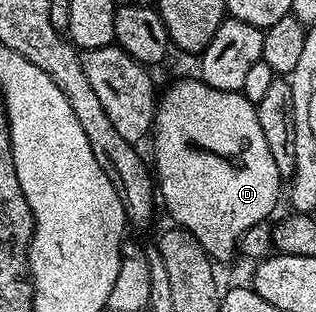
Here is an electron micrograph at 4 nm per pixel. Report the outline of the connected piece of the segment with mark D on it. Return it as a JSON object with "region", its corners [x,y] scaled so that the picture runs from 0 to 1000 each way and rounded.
{"region":[[[633,250],[563,256],[525,298],[509,298],[494,333],[481,452],[487,500],[481,538],[494,554],[494,615],[525,651],[525,679],[566,731],[595,737],[665,830],[680,840],[728,833],[741,792],[797,724],[851,708],[880,625],[896,625],[899,571],[873,538],[873,516],[848,481],[845,446],[823,417],[810,340],[763,295],[712,295],[658,276]]]}

